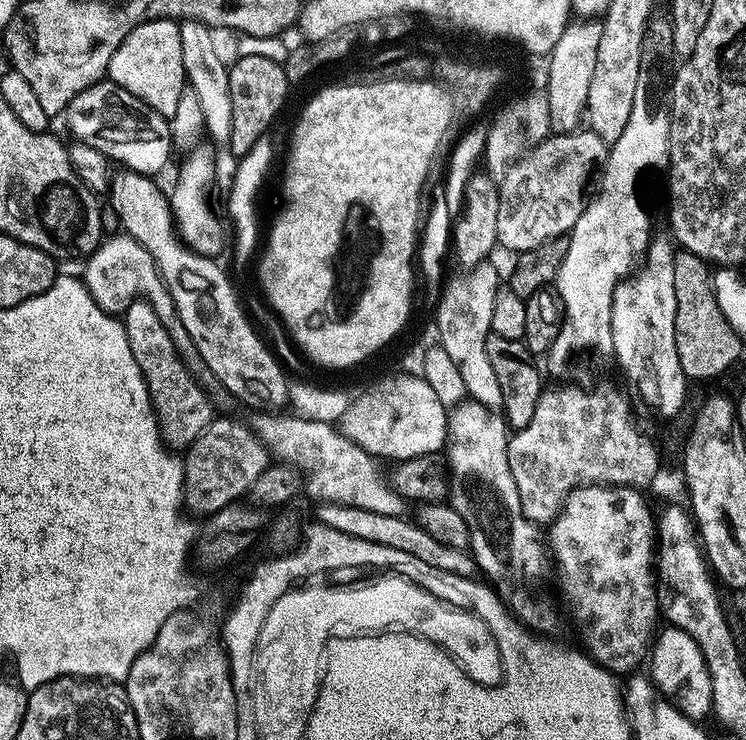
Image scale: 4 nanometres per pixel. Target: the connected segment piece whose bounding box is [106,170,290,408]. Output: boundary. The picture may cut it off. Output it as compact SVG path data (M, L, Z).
M120 170L120 173L111 177L106 193L106 199L112 203L112 212L120 219L120 224L125 233L136 239L148 251L150 258L154 258L156 270L160 278L168 287L170 298L176 307L178 318L192 339L195 355L200 355L200 360L212 371L212 376L233 396L252 408L280 408L285 407L288 399L289 377L284 377L278 361L272 357L272 352L260 341L254 325L248 321L240 300L236 297L236 288L228 281L228 276L216 265L217 261L210 256L203 256L189 248L181 241L177 233L177 226L173 220L172 208L169 197L155 184L151 175L131 170Z

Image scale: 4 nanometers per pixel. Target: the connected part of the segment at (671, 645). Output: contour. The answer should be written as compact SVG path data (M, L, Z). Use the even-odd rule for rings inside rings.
M671 626L665 627L665 629L661 636L659 633L655 637L654 647L650 652L650 661L652 660L653 664L650 679L656 685L661 696L665 696L683 716L697 722L703 721L703 716L711 717L713 715L711 702L713 687L706 658L696 645L694 638L686 630Z

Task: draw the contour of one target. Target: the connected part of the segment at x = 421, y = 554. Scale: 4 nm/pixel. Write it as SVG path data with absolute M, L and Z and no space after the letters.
M317 503L315 519L322 526L331 530L338 530L339 534L346 534L350 538L364 539L368 543L377 543L378 546L386 546L396 551L401 551L409 561L417 560L420 566L434 566L438 570L459 573L460 564L470 564L470 556L467 551L459 552L453 548L442 546L422 530L419 523L408 521L404 516L376 514L374 510L359 509L358 506Z

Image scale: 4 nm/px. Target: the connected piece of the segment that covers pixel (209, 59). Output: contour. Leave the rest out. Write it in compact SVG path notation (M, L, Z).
M183 20L180 25L182 38L182 62L188 86L194 90L202 109L204 128L207 137L218 146L229 147L232 143L233 106L230 101L227 63L223 62L216 42L215 33L197 20Z

